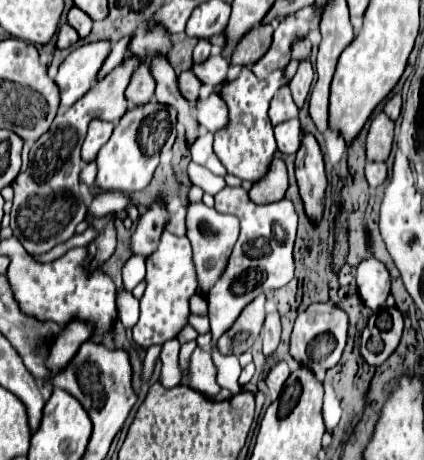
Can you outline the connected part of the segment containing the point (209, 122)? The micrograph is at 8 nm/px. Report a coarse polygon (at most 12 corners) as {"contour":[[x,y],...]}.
{"contour":[[218,94],[198,102],[198,122],[212,134],[228,126]]}

